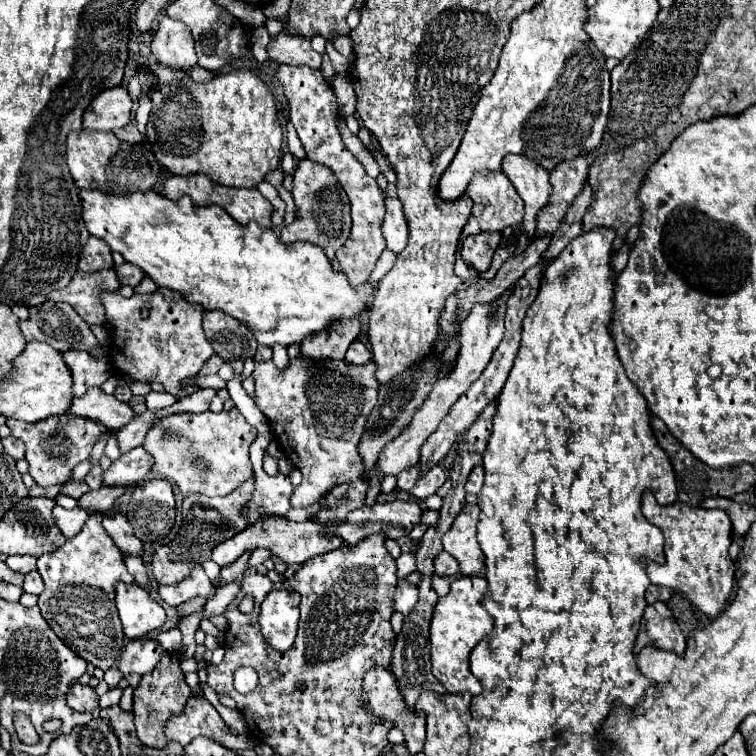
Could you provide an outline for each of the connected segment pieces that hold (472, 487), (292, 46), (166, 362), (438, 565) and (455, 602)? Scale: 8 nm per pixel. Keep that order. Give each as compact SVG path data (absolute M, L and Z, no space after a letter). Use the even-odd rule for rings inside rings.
M477 465L477 467L473 467L473 471L465 483L465 491L477 495L481 491L481 487L483 487L483 467Z
M279 33L271 39L267 51L275 63L309 65L313 69L321 67L321 55L311 47L311 41L305 37L285 37L283 33Z
M159 289L153 295L133 295L125 299L121 293L105 293L103 305L107 321L115 327L115 353L111 355L113 367L121 375L129 375L135 381L155 381L165 387L167 393L179 395L181 383L199 373L203 363L213 355L213 347L205 339L201 317L203 311L189 305L181 293L173 289ZM141 309L149 309L149 317L141 317Z
M441 551L433 559L433 567L435 567L435 575L439 575L439 577L455 577L459 573L459 565L457 565L455 557L451 557L445 551Z
M481 575L459 577L451 583L447 597L441 597L433 619L431 619L431 665L433 675L443 683L449 693L471 693L483 691L479 679L469 669L471 649L493 629L493 619L483 609L483 597L487 593L487 579Z

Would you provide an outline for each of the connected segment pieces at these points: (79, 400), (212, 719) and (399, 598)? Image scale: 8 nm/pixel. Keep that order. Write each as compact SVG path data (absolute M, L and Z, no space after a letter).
M89 389L85 397L75 397L69 413L101 421L113 431L121 429L135 417L129 403L117 401L115 395L107 395L101 389Z
M191 697L183 713L167 723L165 735L169 741L177 741L183 747L189 745L195 737L209 737L231 751L255 747L255 741L247 735L231 735L221 715L203 697Z
M399 579L397 591L395 591L395 611L399 611L401 615L409 615L409 611L415 607L417 603L417 585Z

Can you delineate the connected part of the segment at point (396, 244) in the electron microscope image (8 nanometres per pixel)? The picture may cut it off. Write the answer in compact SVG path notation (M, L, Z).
M385 195L385 205L387 205L387 215L383 221L383 237L387 241L387 249L391 249L393 253L401 253L409 237L403 205L397 197L391 197L391 195Z

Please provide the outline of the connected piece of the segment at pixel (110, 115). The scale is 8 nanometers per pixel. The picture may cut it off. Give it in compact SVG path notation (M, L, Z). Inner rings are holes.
M113 87L99 93L85 109L83 129L89 131L115 131L131 121L131 97L125 87Z

